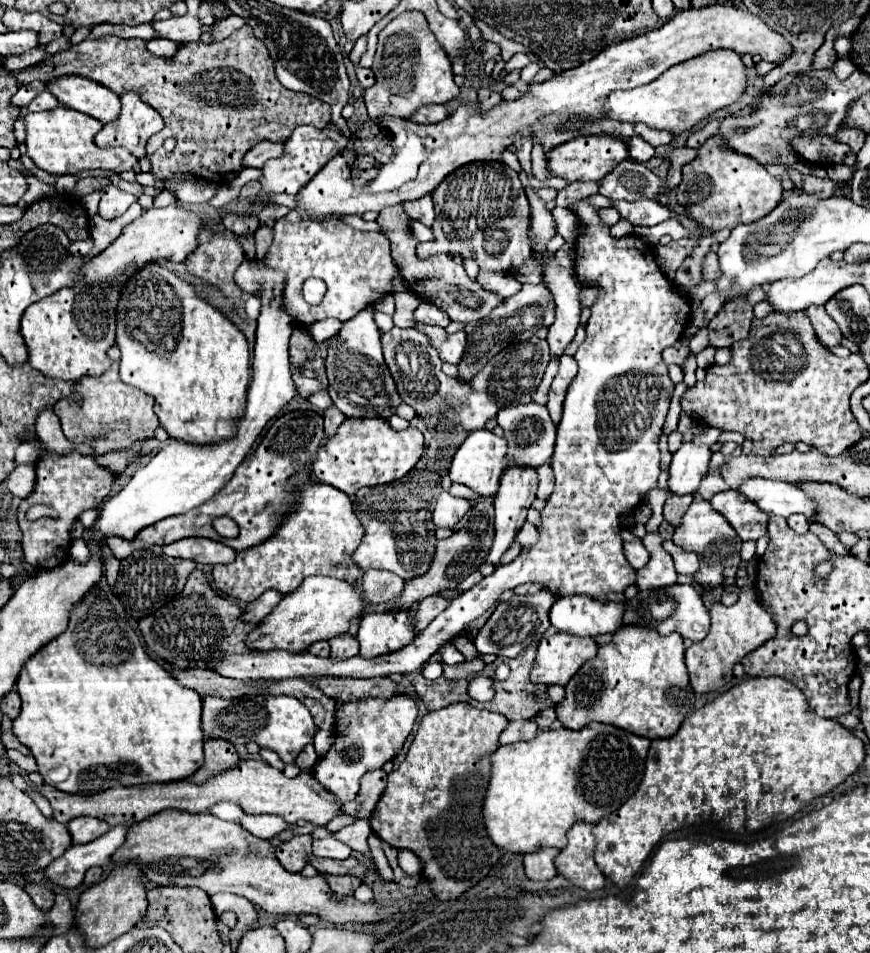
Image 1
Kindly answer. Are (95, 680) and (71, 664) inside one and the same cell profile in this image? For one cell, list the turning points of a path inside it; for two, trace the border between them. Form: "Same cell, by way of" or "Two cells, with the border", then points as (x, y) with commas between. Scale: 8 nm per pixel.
Same cell, by way of (81, 676)

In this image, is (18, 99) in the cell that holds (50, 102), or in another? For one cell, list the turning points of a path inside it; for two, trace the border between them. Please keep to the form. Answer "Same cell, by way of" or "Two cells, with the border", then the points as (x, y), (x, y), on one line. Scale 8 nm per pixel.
Two cells, with the border (27, 107), (40, 93), (43, 93), (45, 90), (47, 90)

